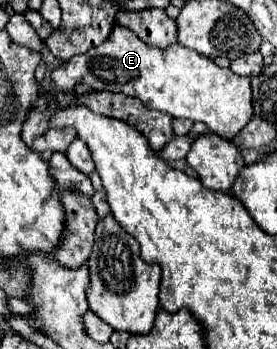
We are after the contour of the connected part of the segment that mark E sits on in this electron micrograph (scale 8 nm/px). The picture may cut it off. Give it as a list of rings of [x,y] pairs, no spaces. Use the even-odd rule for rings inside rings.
[[[120,23],[114,25],[102,45],[88,49],[84,55],[74,55],[50,73],[50,87],[56,93],[66,93],[80,83],[90,85],[94,91],[126,93],[140,99],[148,109],[168,113],[170,117],[204,121],[212,133],[224,139],[234,137],[252,117],[252,87],[248,77],[218,67],[212,59],[178,43],[168,49],[146,45]]]

